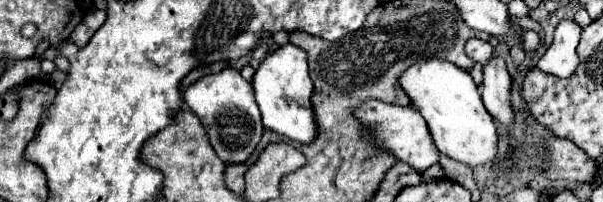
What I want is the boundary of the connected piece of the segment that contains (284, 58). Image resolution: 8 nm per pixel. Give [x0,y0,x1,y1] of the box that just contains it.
[253,43,319,145]

